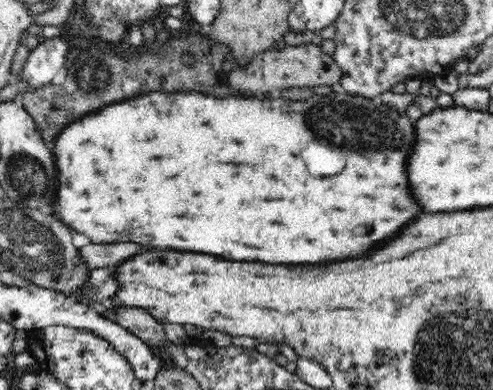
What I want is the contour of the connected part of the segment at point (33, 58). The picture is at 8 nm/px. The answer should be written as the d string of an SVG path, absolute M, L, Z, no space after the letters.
M60 36L41 38L37 47L29 51L28 62L25 69L12 77L18 82L29 83L29 89L36 90L44 84L50 84L58 70L66 67L68 62L68 48L66 40Z

